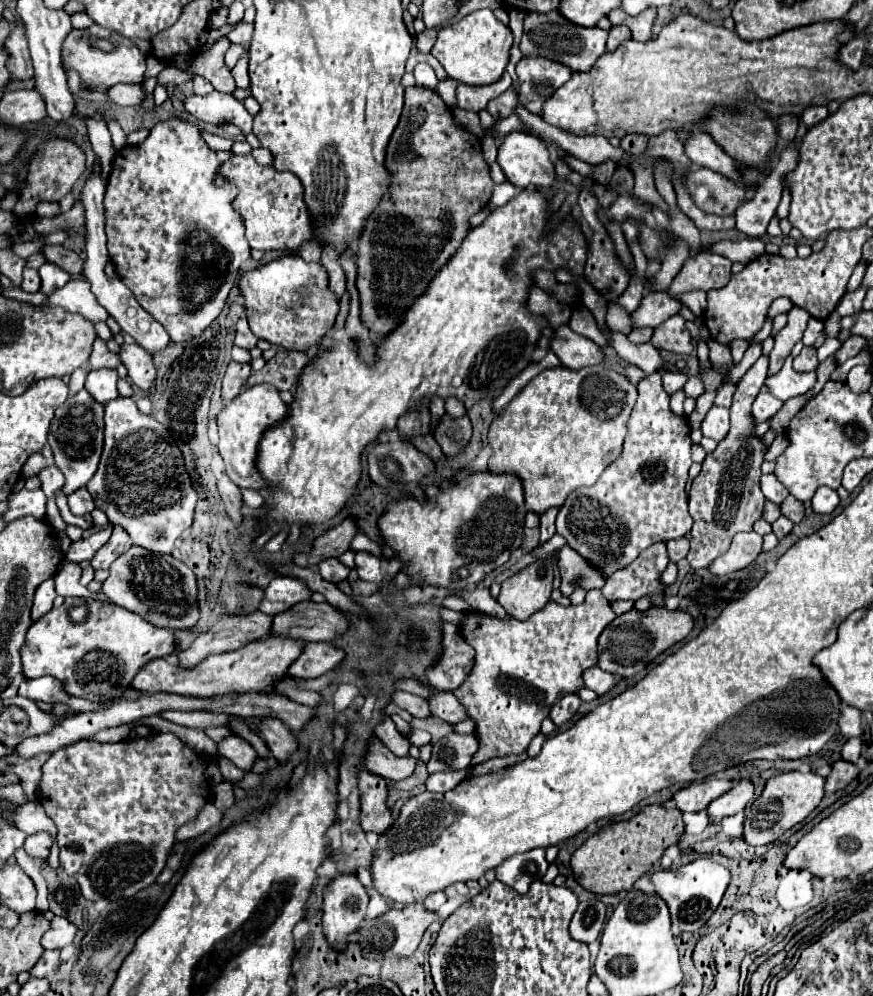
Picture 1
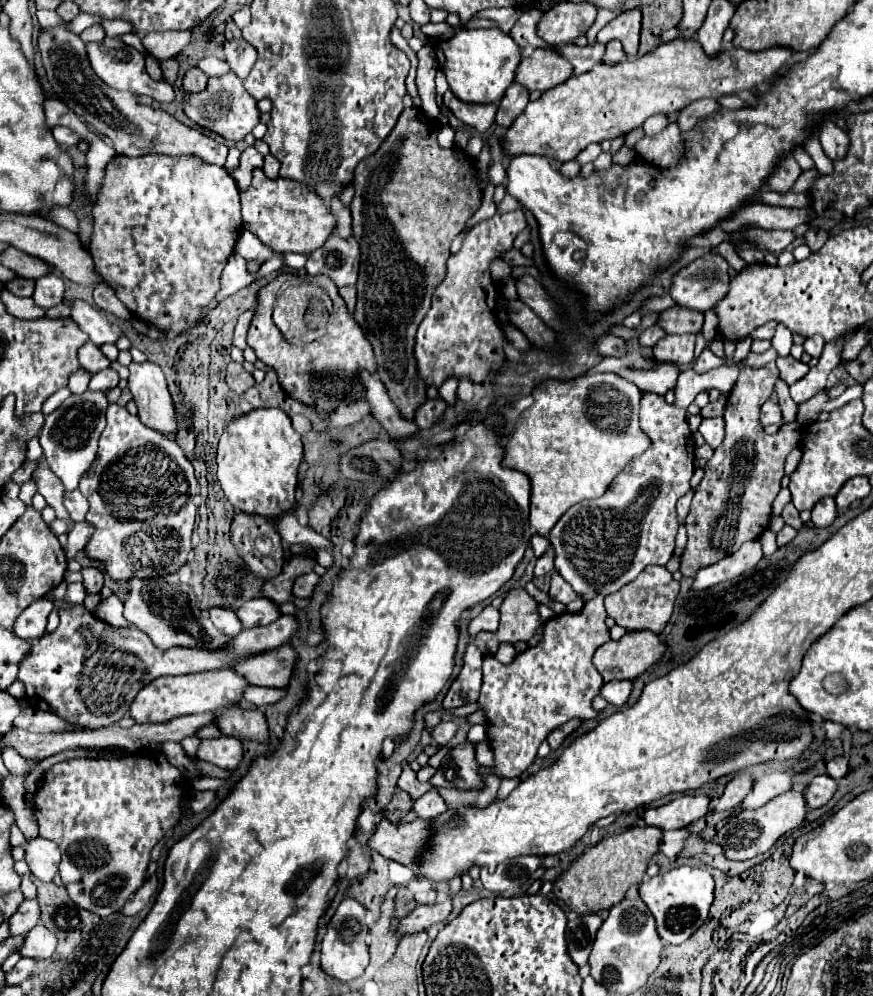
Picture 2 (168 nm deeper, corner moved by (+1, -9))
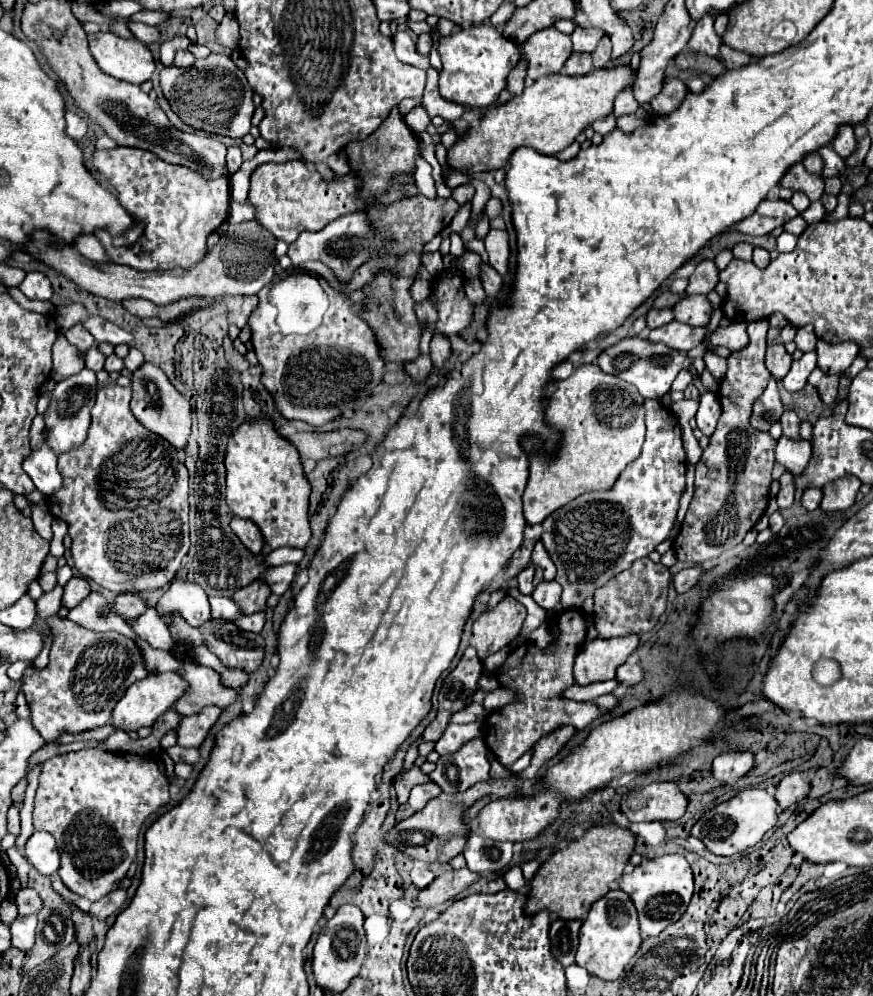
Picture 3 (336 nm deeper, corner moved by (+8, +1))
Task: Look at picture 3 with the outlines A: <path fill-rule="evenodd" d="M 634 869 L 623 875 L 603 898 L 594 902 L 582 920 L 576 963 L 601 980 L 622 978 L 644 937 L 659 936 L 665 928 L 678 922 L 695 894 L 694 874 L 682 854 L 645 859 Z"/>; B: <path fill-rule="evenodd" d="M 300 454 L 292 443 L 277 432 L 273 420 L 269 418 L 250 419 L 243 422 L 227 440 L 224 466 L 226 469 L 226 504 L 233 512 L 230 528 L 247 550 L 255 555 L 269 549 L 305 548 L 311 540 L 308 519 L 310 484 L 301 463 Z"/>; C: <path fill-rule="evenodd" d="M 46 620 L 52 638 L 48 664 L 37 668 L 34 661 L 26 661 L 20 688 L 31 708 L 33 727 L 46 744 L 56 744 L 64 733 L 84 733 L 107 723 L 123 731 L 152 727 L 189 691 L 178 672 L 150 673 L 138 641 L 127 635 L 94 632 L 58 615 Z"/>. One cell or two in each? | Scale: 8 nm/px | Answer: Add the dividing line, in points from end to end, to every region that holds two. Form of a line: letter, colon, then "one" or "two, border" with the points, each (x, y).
A: two, border (615, 885), (625, 892), (632, 901), (637, 913), (640, 933), (643, 937)
B: two, border (234, 516), (246, 517), (251, 520), (262, 534), (266, 545)
C: two, border (150, 673), (141, 679), (137, 679), (124, 692), (113, 707), (109, 719), (110, 722)

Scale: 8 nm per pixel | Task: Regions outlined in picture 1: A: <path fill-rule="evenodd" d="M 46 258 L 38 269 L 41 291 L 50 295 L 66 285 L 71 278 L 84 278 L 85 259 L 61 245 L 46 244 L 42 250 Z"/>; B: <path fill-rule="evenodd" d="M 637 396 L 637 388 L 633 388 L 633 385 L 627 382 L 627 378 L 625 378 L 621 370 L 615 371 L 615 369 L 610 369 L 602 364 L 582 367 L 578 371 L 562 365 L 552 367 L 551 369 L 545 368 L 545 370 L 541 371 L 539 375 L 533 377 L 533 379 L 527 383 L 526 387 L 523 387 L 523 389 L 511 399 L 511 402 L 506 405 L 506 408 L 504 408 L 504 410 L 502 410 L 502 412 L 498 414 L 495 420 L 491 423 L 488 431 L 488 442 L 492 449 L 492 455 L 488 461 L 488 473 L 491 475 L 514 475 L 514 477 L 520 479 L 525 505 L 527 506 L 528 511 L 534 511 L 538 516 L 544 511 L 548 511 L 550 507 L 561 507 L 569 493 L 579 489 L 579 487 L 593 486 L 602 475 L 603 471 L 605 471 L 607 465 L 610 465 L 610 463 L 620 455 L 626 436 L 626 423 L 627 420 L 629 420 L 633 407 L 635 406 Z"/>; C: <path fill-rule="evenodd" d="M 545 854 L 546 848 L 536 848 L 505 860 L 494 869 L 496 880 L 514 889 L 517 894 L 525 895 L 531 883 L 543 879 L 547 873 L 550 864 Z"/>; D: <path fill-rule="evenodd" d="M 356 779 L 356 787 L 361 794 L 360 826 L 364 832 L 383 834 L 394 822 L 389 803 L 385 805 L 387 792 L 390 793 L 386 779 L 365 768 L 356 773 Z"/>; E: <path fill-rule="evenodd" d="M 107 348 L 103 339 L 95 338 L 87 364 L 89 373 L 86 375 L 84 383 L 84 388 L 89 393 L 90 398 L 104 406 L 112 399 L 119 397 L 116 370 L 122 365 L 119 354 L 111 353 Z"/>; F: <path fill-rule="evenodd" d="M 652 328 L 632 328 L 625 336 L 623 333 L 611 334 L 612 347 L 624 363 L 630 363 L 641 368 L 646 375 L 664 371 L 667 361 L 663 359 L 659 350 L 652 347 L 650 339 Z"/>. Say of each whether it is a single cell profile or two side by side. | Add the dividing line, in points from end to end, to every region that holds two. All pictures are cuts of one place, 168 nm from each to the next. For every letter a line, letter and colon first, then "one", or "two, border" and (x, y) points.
A: two, border (46, 261), (55, 262), (72, 277)
B: one
C: one
D: one
E: two, border (89, 369), (103, 367), (116, 369)
F: two, border (626, 336), (628, 340), (634, 343), (650, 342)

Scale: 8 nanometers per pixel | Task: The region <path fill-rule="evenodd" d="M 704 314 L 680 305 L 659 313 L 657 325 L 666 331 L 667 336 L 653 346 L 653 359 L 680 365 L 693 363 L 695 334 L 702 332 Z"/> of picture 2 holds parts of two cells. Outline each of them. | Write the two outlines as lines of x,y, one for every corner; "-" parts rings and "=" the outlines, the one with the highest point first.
676,305
659,313
657,325
666,331
667,335
695,335
702,332
704,314
704,312
=
693,334
667,335
653,346
653,359
671,361
686,365
695,360
694,345
696,336

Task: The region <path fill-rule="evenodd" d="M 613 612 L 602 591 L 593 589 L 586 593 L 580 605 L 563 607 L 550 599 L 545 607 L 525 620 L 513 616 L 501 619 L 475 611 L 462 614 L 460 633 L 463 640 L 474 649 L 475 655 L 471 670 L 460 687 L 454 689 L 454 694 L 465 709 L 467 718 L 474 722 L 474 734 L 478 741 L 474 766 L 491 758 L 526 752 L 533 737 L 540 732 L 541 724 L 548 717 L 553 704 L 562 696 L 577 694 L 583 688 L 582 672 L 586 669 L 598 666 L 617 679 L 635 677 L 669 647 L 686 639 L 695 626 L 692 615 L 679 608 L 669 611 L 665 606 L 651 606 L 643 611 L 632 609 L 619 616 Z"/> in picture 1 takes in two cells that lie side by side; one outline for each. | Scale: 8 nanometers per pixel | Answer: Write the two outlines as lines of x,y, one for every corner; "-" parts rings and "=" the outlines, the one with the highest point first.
593,589
586,593
585,599
580,605
569,605
567,607
563,607
553,599
550,599
550,601
546,603
545,607
542,607
539,611
535,611
535,613
532,613
532,615
525,620
518,620
513,616
507,616
507,618
501,619
500,617
495,617
495,615
475,611
462,614
461,622
459,624
460,633
461,636
463,636
463,640
465,640
466,643
474,649
475,655
471,670
461,683
460,687
454,689
454,694
459,703
461,703
465,709
467,718
472,719
472,722
474,722
474,734
478,741
478,748
474,753
473,758
474,766
480,765
491,758
508,756
511,754
518,755
526,752
531,740
533,740
533,737
540,732
541,724
543,720
548,717
551,708
553,708
553,704
556,704
562,696
568,695
569,693
577,694
579,689
584,686
582,683
582,672
586,671
586,669
589,669
590,667
597,666
598,638
599,635
601,635
601,632
603,632
603,629
605,629
605,627
611,624
613,619
615,619
616,614
613,612
614,611
611,608
609,600
605,599
602,595
602,591
599,589
=
654,607
643,611
632,609
615,616
598,638
598,663
600,669
612,673
617,679
639,675
661,653
686,639
695,626
691,614
679,608
669,611
667,607

